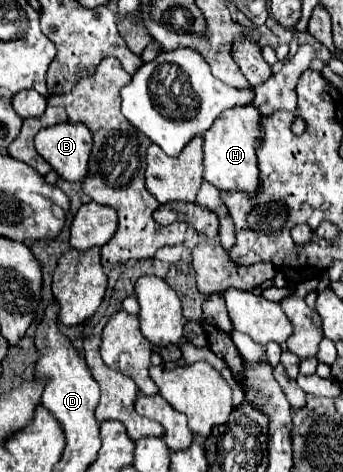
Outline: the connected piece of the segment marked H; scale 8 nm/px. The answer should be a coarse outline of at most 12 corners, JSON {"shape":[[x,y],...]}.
{"shape":[[232,107],[204,133],[204,179],[258,195],[262,115]]}

